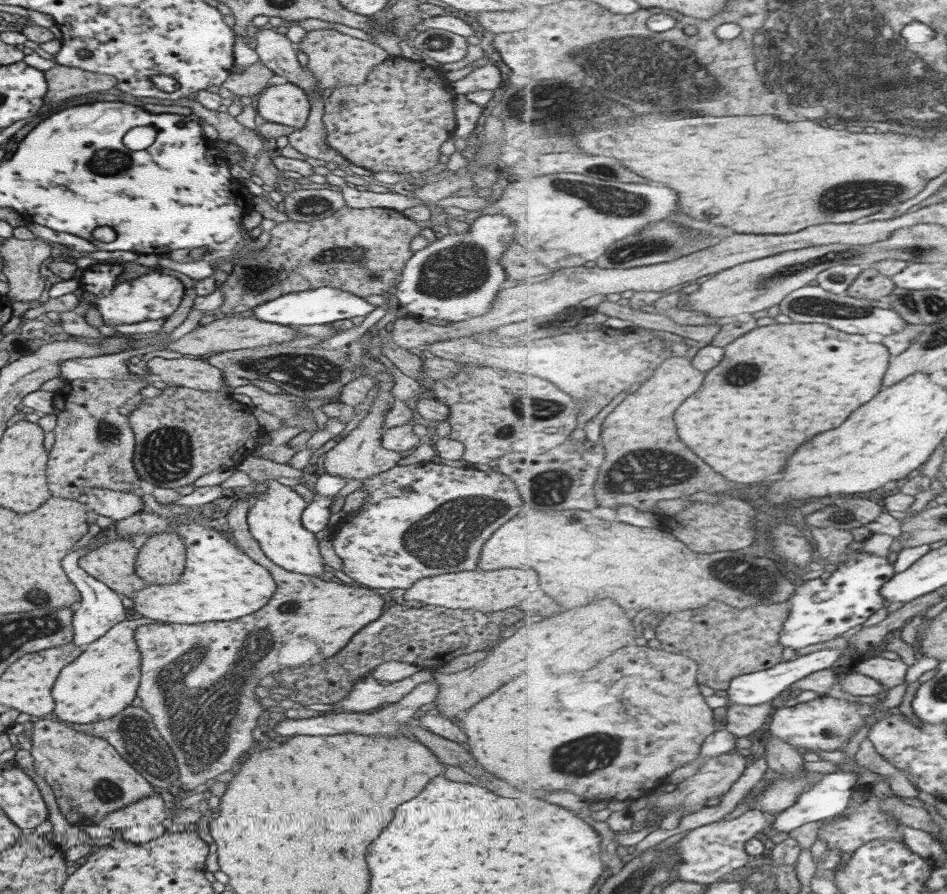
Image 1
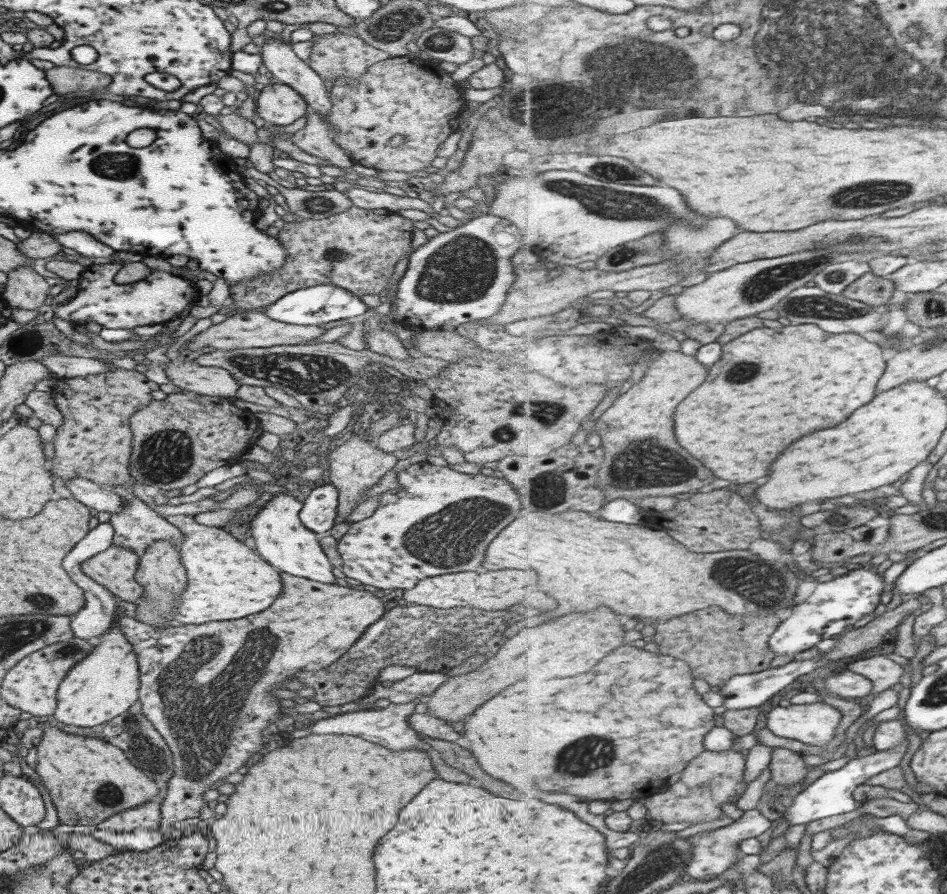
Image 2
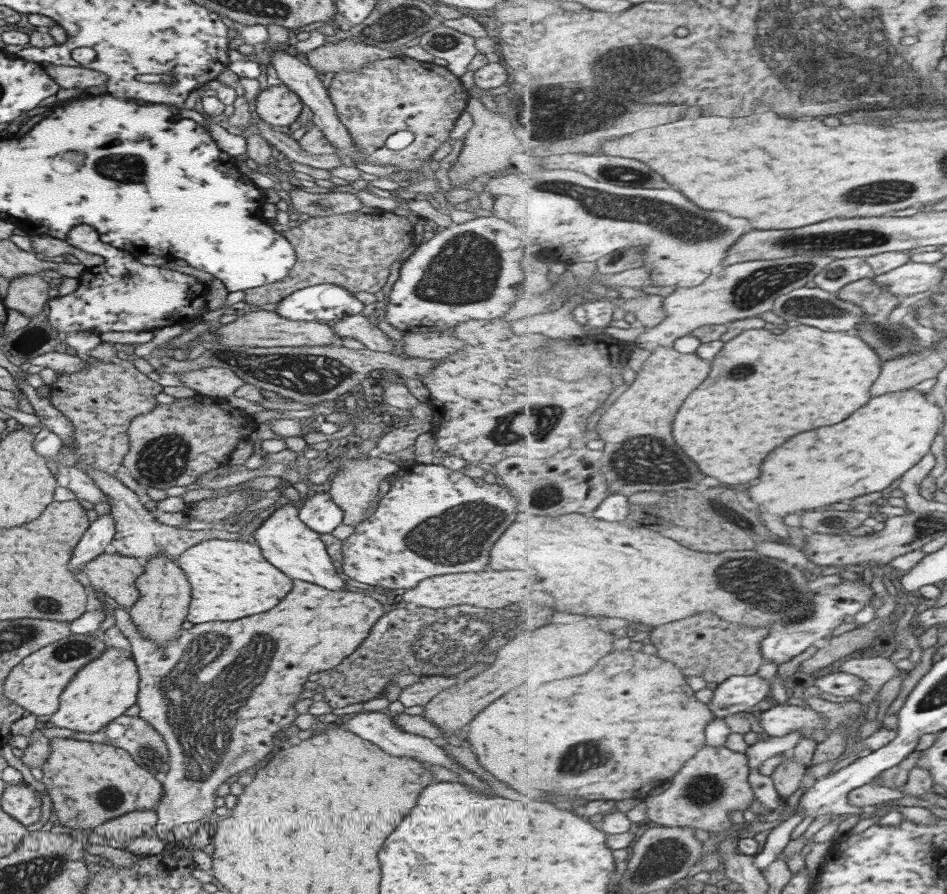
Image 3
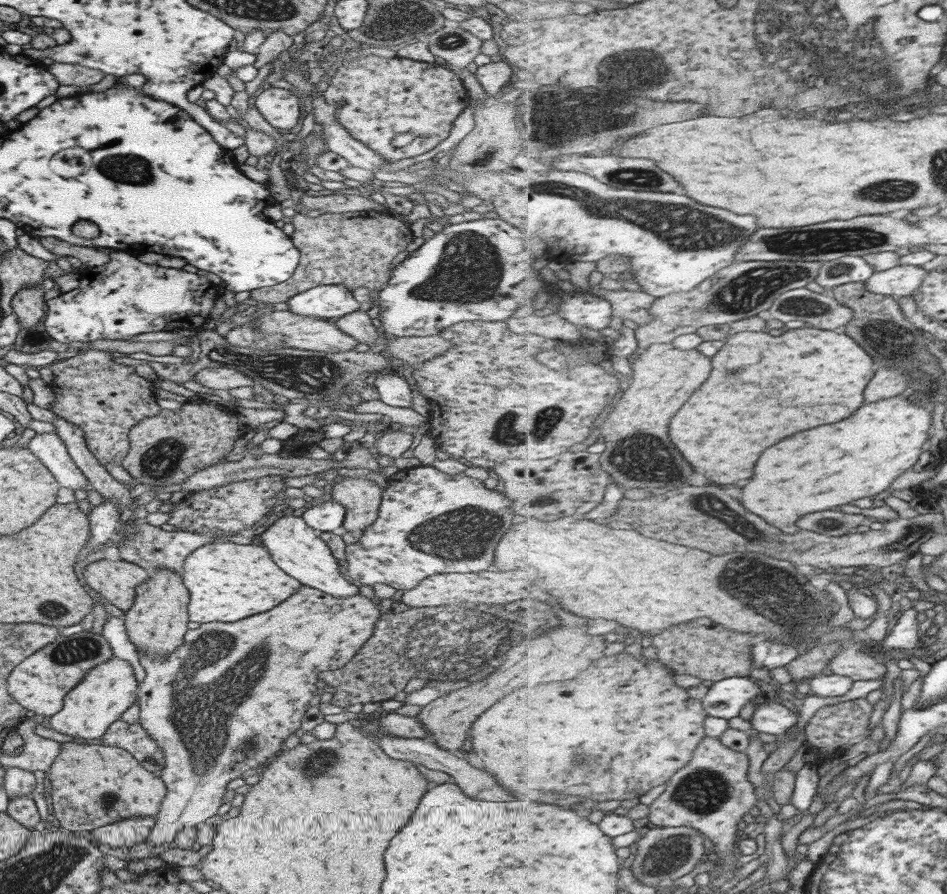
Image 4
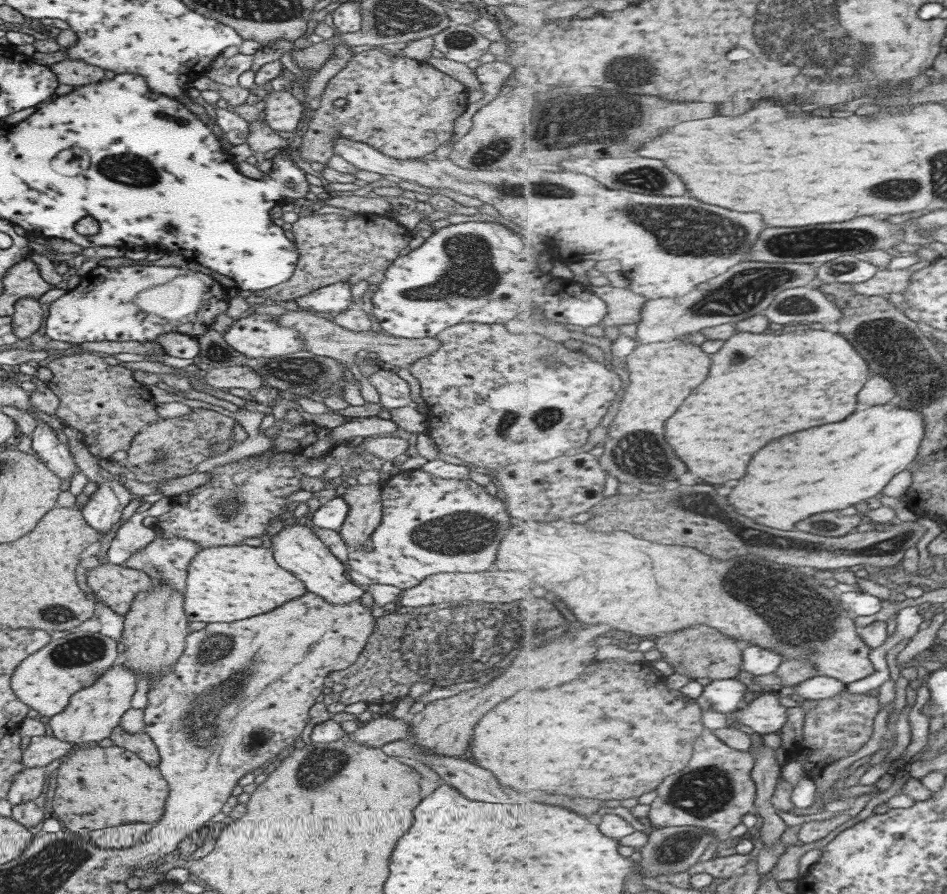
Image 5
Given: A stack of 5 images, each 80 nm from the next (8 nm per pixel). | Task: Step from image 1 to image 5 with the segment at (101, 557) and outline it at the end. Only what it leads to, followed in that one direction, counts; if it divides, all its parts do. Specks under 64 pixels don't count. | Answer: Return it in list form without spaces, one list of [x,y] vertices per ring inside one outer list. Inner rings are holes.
[[[99,562],[95,568],[86,570],[86,584],[115,614],[123,616],[130,607],[135,594],[149,592],[153,580],[144,572]]]

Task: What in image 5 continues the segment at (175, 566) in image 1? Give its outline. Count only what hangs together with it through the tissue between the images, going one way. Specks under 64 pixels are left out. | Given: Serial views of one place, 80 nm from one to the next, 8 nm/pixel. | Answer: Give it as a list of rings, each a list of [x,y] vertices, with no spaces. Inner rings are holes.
[[[157,583],[149,592],[135,594],[129,610],[122,616],[122,633],[119,642],[123,650],[119,663],[135,678],[144,674],[147,682],[171,674],[175,661],[180,658],[187,634],[186,614],[183,610],[183,594],[167,583]]]

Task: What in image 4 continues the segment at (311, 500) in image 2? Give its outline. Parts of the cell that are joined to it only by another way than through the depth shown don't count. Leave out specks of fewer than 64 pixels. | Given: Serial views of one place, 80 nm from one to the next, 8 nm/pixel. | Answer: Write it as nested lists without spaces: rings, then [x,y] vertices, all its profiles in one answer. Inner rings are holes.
[[[331,500],[317,503],[318,505],[311,503],[311,506],[307,507],[307,509],[300,514],[300,518],[304,520],[304,523],[309,526],[309,528],[312,528],[317,533],[339,532],[344,517],[343,506]]]

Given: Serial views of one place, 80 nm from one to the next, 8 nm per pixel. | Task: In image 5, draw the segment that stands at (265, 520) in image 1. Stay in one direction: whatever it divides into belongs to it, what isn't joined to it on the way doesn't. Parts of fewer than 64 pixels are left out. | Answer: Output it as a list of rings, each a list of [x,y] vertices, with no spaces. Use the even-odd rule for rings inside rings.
[[[300,523],[285,524],[281,530],[270,536],[270,543],[270,549],[272,550],[275,562],[277,562],[283,570],[287,570],[287,572],[291,572],[295,578],[299,578],[299,580],[305,584],[305,588],[307,588],[309,592],[315,593],[328,603],[332,605],[346,605],[348,602],[359,600],[359,597],[363,594],[364,588],[357,587],[357,584],[350,580],[343,572],[345,564],[337,560],[337,558],[329,552],[329,549],[323,542],[315,536],[315,533],[312,533],[312,530],[305,527],[305,525],[300,525]]]

